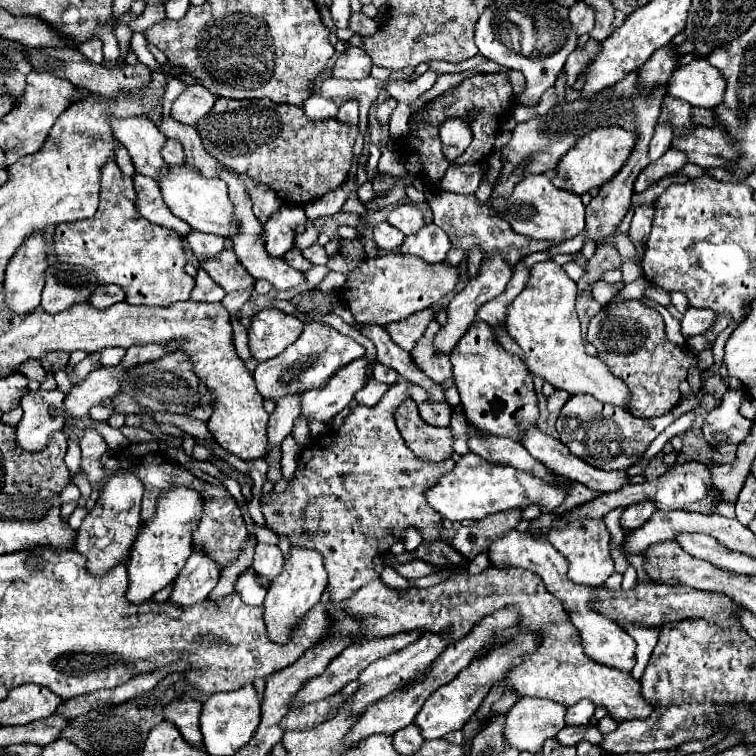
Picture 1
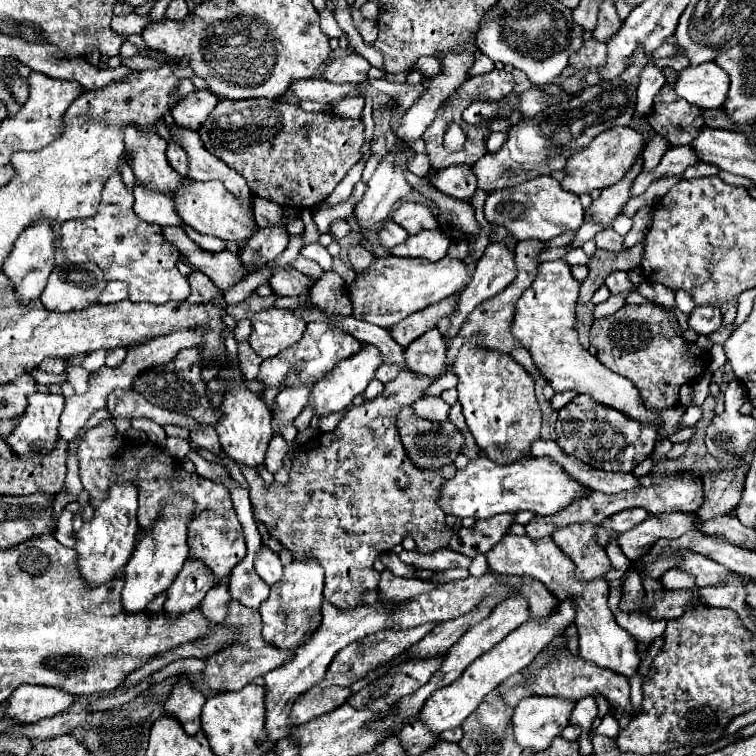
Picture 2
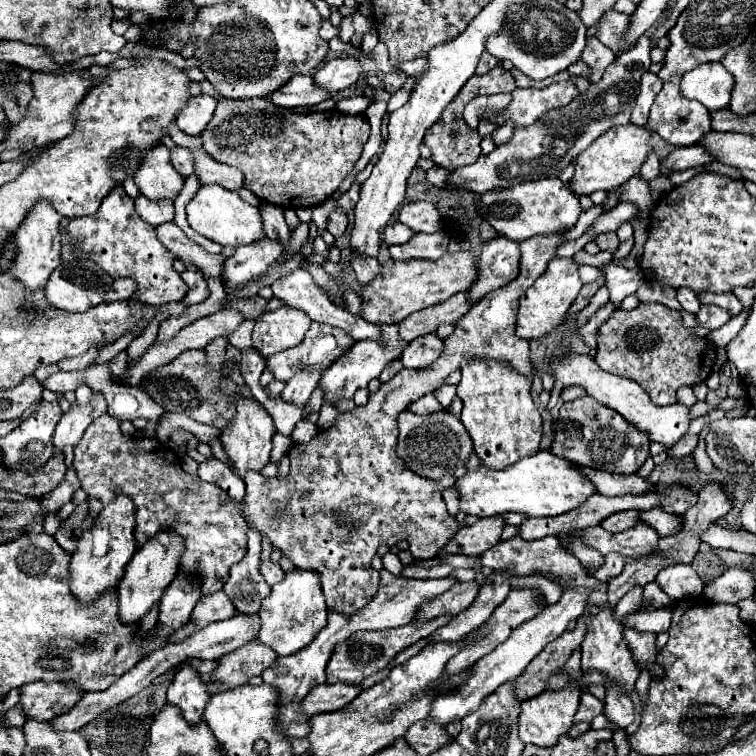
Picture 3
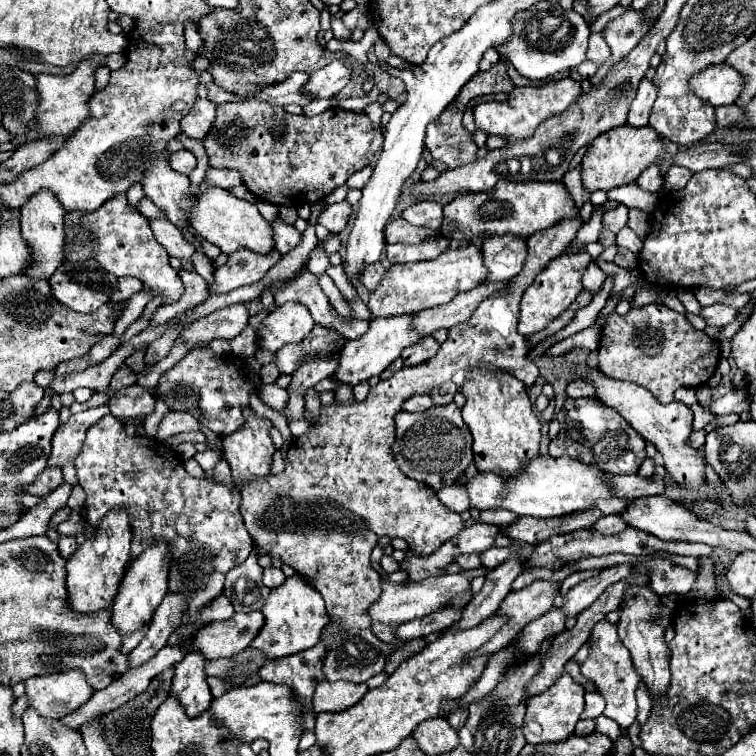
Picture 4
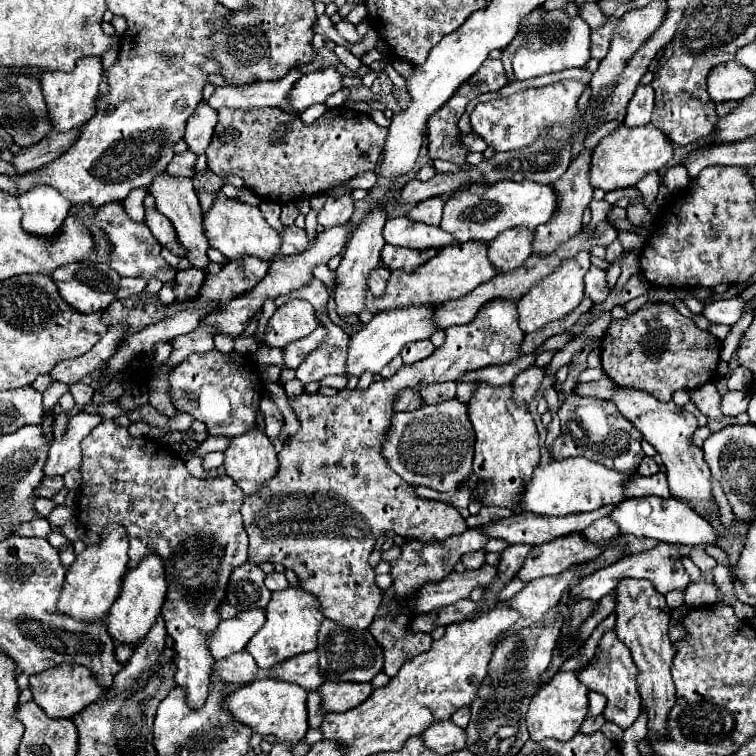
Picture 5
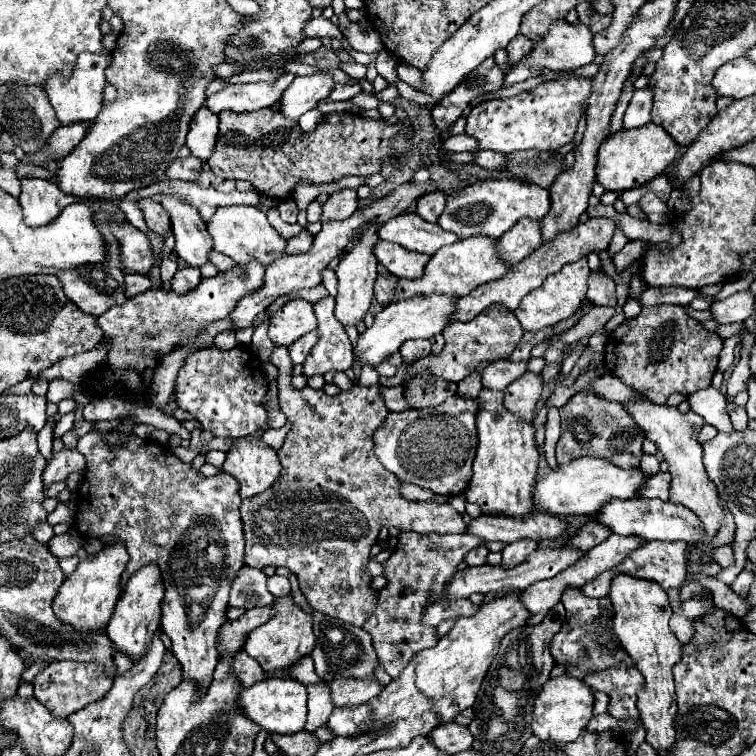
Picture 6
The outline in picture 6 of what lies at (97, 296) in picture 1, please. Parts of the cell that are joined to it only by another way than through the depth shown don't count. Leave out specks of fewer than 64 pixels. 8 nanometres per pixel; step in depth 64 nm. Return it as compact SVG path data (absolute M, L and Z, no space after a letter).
M126 274L126 282L124 282L124 294L134 296L140 292L146 292L150 288L150 278L142 276L142 274Z

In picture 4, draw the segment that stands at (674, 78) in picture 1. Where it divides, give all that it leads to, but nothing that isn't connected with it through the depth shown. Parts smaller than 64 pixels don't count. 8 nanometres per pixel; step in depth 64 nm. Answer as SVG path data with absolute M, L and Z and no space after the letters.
M728 64L708 66L690 78L690 90L714 108L734 104L742 86L744 78Z

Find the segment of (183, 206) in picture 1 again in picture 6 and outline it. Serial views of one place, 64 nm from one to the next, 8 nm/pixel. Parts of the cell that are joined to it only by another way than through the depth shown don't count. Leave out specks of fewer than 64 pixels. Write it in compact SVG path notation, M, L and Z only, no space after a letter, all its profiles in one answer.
M220 206L206 222L206 226L214 240L214 250L230 256L236 264L248 264L250 260L258 260L260 264L268 266L276 258L282 258L286 254L286 240L268 224L266 214L256 206Z

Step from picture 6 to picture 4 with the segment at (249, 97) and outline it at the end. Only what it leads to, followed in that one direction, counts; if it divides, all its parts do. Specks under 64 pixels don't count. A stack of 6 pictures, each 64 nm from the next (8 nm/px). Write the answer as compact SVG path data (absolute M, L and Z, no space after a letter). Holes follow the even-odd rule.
M294 72L284 82L276 84L276 86L266 86L262 92L254 94L252 98L264 100L264 102L268 102L272 106L282 106L282 108L288 106L288 104L306 106L306 104L310 104L314 100L314 98L308 98L308 94L304 94L306 84L308 84L306 72ZM206 84L206 88L208 88L208 98L210 98L212 102L216 102L216 104L222 104L222 102L236 102L236 100L244 100L242 96L230 94L230 92L222 90L222 88L220 88L220 86L216 86L216 84Z

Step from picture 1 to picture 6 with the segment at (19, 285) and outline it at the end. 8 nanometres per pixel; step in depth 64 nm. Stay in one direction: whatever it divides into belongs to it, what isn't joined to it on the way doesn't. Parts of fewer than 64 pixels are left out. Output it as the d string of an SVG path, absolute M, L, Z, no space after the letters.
M22 178L22 194L18 200L24 210L24 224L30 228L40 228L52 224L52 220L56 220L66 206L81 198L64 194L50 180Z

